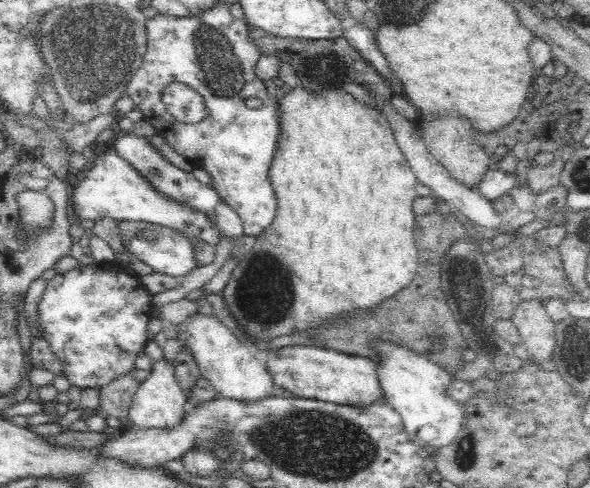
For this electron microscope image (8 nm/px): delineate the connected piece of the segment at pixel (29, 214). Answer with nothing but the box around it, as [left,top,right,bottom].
[16,189,54,234]

